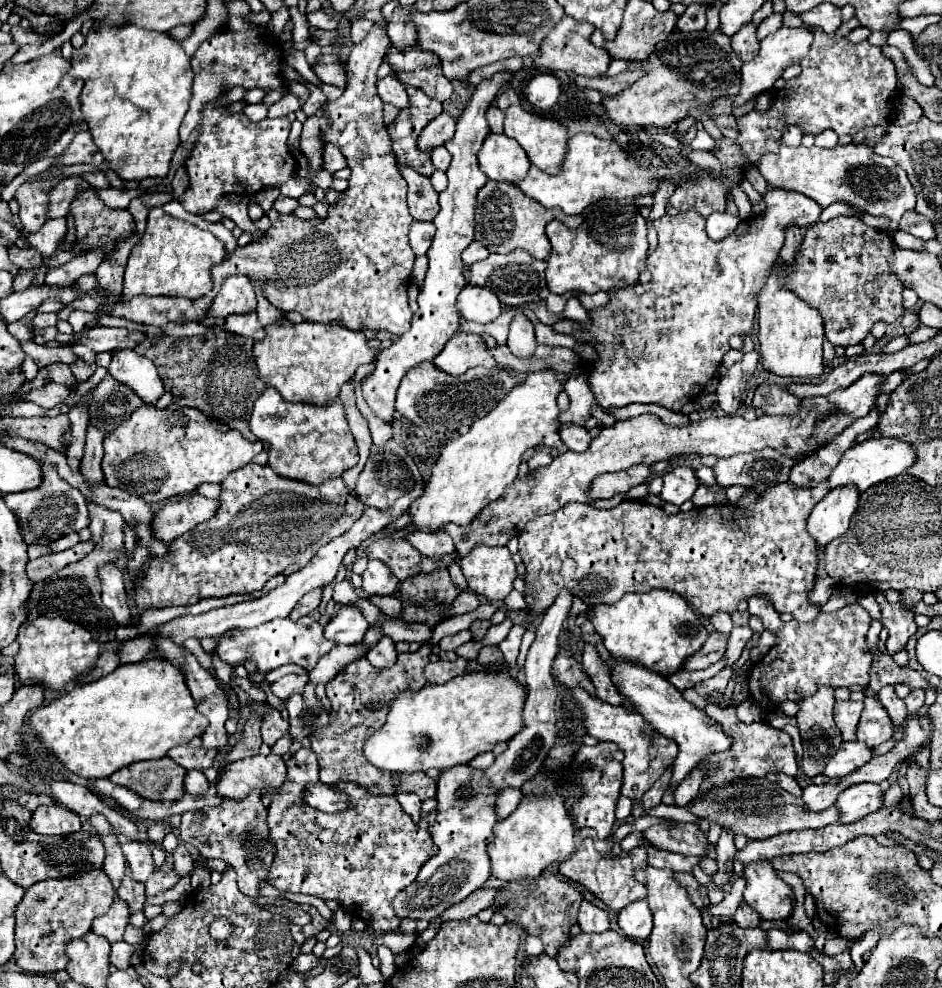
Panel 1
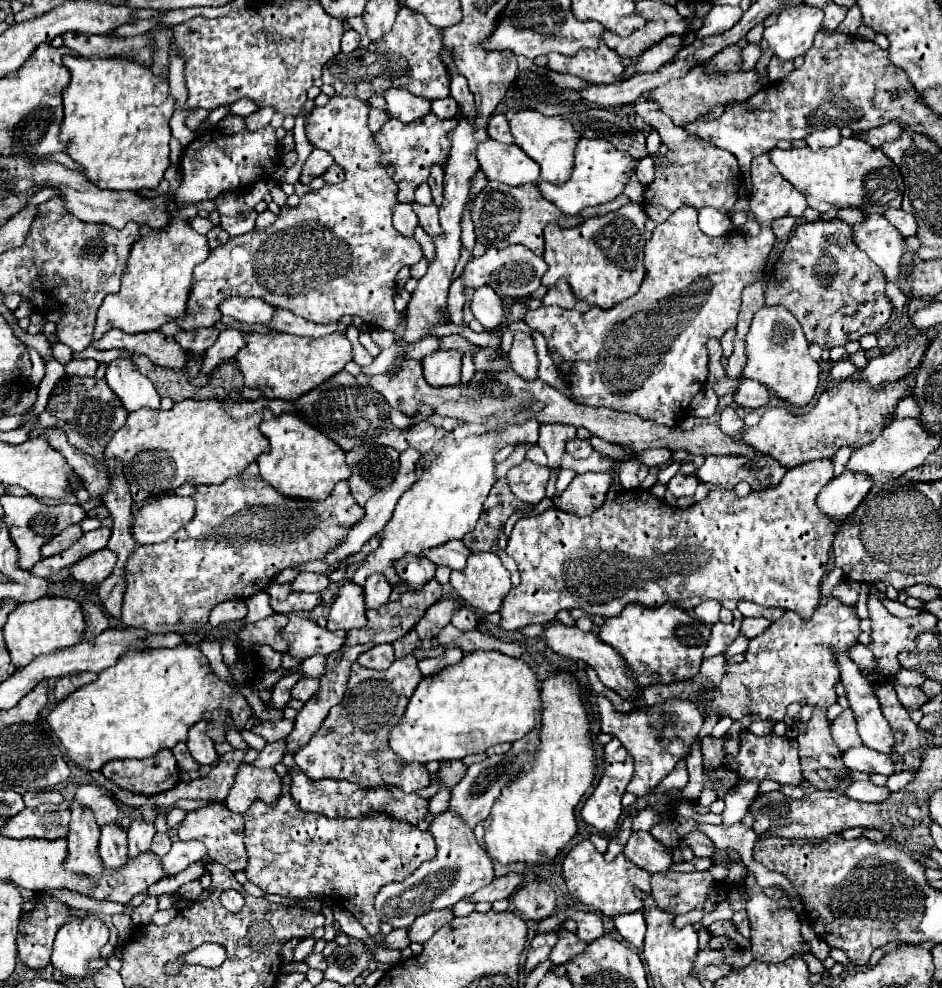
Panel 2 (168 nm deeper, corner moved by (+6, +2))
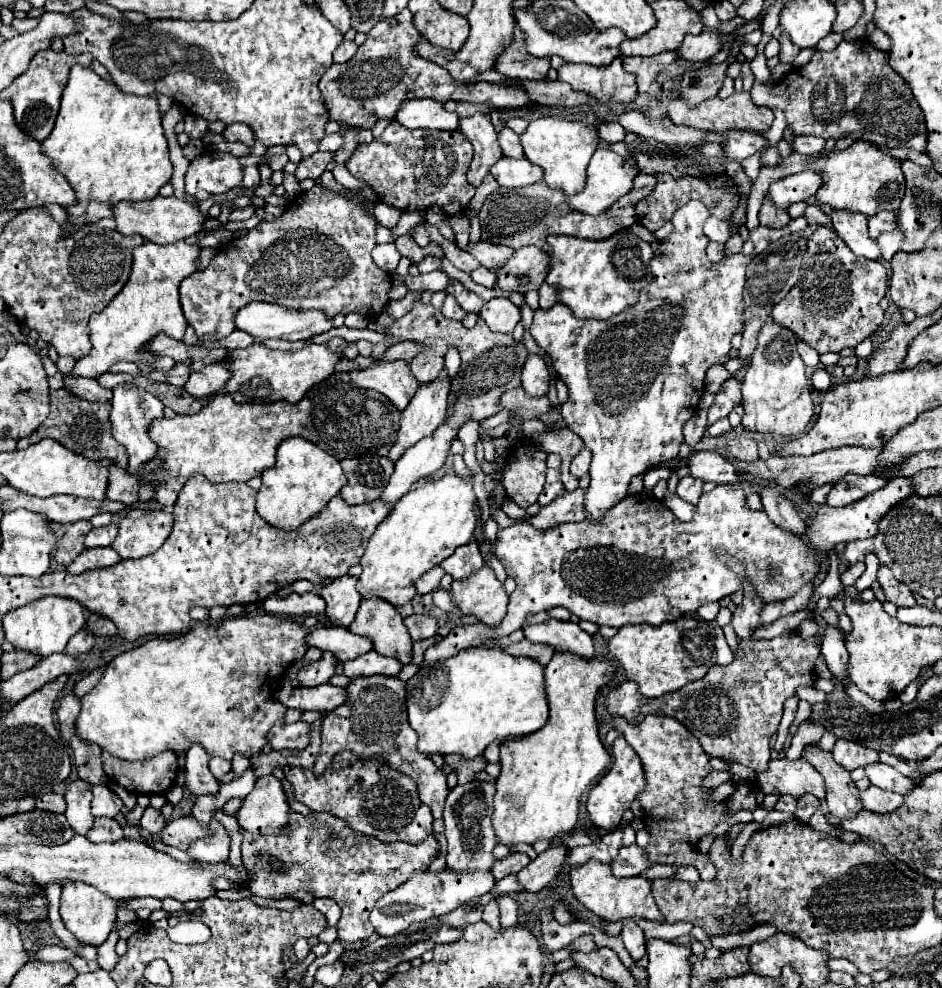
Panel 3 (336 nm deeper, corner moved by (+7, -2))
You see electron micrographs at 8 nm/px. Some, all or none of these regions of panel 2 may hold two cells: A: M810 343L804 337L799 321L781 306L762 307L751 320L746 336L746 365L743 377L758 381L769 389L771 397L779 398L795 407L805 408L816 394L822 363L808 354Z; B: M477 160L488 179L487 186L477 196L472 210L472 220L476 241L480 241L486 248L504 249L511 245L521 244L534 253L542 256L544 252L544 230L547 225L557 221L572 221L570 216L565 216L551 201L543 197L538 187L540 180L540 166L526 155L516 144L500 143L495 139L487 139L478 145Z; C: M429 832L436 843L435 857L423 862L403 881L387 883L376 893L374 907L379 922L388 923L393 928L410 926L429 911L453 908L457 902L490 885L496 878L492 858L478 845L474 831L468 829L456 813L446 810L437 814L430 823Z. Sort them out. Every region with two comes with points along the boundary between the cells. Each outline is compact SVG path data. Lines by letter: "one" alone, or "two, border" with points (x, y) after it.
A: one
B: two, border (488, 180), (498, 180), (511, 185), (523, 184), (527, 181), (537, 182)
C: one

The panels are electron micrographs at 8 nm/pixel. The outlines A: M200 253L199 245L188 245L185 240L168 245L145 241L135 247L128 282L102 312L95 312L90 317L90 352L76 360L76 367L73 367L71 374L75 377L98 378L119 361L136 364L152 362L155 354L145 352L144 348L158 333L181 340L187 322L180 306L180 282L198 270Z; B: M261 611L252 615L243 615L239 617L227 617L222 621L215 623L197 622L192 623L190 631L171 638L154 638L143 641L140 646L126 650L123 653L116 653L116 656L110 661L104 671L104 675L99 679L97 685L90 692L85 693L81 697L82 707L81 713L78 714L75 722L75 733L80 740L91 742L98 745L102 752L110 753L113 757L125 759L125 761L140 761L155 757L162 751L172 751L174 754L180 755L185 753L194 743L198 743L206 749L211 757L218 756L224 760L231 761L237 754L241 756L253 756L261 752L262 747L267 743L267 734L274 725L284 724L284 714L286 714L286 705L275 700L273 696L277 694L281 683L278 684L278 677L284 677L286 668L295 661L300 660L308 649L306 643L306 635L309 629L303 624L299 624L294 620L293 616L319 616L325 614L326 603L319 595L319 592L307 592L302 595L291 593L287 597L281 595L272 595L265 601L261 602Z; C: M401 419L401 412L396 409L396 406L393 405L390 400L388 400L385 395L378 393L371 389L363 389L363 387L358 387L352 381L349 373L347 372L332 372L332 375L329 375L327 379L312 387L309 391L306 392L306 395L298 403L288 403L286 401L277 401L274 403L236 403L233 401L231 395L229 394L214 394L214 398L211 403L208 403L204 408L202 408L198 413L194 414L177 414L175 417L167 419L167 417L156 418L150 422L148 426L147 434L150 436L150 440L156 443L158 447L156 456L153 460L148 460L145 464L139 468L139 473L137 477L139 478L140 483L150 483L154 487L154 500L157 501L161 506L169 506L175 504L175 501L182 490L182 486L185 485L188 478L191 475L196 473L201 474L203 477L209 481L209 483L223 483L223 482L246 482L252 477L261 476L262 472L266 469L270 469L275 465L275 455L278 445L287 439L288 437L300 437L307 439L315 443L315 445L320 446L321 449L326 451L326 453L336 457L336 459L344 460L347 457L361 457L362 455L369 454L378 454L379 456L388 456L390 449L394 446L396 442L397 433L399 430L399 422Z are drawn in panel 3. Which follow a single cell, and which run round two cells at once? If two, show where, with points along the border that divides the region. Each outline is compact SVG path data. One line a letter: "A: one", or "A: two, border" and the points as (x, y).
A: one
B: two, border (261, 612), (289, 615), (291, 617)
C: one

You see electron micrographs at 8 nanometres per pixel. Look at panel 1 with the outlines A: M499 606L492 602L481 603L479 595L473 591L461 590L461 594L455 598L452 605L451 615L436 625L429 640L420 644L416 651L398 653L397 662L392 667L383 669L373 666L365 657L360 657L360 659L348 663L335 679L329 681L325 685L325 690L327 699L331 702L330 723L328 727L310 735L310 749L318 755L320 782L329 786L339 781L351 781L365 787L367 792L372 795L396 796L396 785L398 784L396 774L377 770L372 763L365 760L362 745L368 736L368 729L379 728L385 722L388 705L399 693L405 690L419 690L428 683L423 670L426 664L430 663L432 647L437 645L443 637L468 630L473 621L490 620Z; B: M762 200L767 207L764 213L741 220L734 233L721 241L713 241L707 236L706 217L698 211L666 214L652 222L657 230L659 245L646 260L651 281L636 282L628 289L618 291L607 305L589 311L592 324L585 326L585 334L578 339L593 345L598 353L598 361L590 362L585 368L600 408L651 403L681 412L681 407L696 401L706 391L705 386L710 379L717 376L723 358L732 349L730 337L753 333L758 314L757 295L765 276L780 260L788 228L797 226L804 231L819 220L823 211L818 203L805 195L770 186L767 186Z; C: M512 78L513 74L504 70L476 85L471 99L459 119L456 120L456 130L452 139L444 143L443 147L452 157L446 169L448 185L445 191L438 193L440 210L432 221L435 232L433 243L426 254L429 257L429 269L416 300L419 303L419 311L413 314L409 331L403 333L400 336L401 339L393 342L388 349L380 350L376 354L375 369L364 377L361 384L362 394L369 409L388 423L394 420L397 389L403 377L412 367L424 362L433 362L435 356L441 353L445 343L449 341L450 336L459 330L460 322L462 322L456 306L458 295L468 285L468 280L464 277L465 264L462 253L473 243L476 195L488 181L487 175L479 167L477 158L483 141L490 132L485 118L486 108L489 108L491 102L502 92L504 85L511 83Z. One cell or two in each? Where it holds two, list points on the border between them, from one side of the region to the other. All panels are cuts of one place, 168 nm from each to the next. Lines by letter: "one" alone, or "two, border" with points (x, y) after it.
A: two, border (481, 604), (468, 612), (451, 615)
B: one
C: one

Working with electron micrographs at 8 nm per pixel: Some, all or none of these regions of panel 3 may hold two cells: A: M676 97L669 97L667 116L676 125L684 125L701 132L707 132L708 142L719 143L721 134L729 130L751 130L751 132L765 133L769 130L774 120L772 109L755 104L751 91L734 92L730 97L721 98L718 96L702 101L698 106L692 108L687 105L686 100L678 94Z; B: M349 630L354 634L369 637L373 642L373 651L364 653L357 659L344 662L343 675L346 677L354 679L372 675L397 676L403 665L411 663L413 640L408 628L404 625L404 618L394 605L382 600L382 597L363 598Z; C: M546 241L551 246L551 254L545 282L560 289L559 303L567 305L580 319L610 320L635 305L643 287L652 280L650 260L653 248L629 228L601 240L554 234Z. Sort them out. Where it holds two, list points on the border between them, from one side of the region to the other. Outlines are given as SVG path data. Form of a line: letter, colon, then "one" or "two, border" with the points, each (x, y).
A: one
B: two, border (373, 651), (376, 650), (383, 655), (392, 656), (403, 664)
C: one

